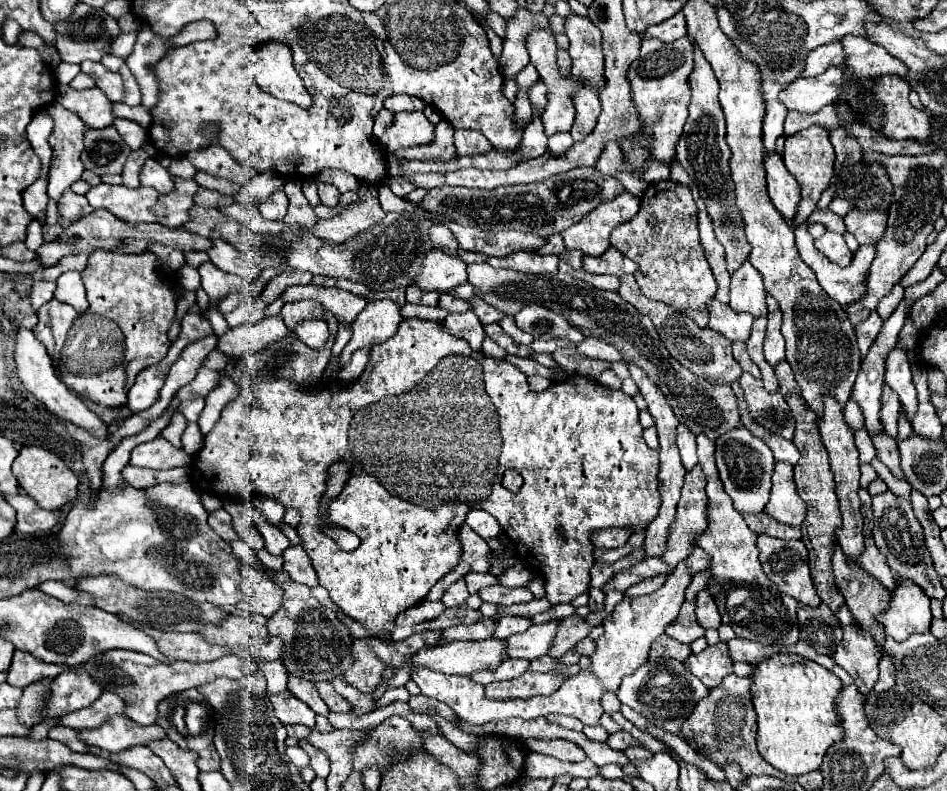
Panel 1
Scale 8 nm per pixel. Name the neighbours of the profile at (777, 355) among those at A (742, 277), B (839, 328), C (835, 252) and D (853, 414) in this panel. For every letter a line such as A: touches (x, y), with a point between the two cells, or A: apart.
A: touches (766, 304)
B: touches (781, 322)
C: apart
D: apart

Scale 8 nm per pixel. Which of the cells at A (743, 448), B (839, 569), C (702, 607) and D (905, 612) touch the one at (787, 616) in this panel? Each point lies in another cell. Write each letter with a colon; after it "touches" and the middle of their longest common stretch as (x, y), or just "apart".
A: touches (722, 482)
B: apart
C: touches (715, 604)
D: apart

